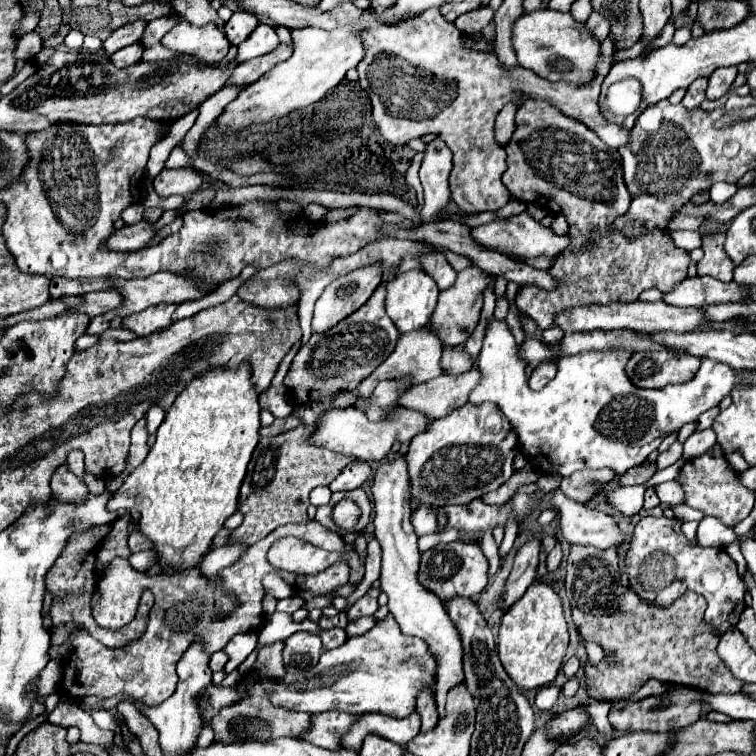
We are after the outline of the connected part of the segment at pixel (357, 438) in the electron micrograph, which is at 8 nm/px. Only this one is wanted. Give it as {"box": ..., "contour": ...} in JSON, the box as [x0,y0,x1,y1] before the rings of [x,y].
{"box":[311,407,431,461],"contour":[[[347,407],[347,409],[331,409],[327,413],[321,415],[319,419],[319,427],[317,431],[313,433],[311,441],[315,445],[321,445],[321,447],[327,447],[327,449],[333,449],[333,451],[339,451],[343,455],[351,455],[351,457],[357,457],[357,459],[363,459],[363,461],[383,461],[385,455],[393,449],[393,443],[409,443],[415,435],[427,431],[431,419],[421,413],[421,411],[415,411],[415,409],[399,409],[391,415],[391,419],[387,419],[387,423],[371,423],[363,411],[355,409],[355,407]]]}

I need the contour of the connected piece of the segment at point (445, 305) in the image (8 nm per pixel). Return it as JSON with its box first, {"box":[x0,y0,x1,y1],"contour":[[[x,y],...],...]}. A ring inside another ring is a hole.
{"box":[429,265,497,347],"contour":[[[473,265],[473,267],[467,267],[461,273],[457,273],[457,281],[453,283],[453,287],[449,287],[447,291],[441,291],[439,303],[437,303],[435,315],[431,317],[429,327],[439,333],[439,337],[443,339],[445,345],[457,347],[463,343],[463,339],[467,339],[467,335],[471,335],[471,331],[475,329],[475,325],[479,321],[479,313],[481,313],[481,305],[483,305],[483,291],[487,287],[495,287],[495,279],[497,279],[495,275],[489,275]]]}

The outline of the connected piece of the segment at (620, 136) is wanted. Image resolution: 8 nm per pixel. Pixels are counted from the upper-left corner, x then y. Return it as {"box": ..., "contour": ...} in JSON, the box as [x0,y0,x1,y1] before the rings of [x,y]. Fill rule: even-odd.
{"box":[357,9,629,213],"contour":[[[439,9],[423,11],[417,19],[409,19],[399,25],[369,23],[367,31],[363,31],[363,41],[367,51],[363,61],[357,65],[359,85],[369,93],[373,121],[381,135],[393,145],[403,145],[413,137],[439,135],[453,153],[449,189],[451,199],[463,213],[499,211],[511,199],[511,193],[501,183],[501,175],[507,169],[506,152],[495,141],[493,125],[499,109],[507,101],[517,103],[519,93],[543,99],[563,115],[585,123],[613,149],[629,139],[629,131],[607,123],[597,105],[601,81],[609,73],[617,53],[613,35],[607,35],[601,41],[603,59],[591,87],[551,83],[523,67],[505,71],[499,67],[495,55],[467,47],[461,39],[461,31],[453,23],[445,21]]]}

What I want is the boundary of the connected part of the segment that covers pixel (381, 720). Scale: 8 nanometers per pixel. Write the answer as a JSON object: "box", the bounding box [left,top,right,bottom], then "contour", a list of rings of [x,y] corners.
{"box":[343,713,419,751],"contour":[[[367,713],[363,715],[351,731],[343,737],[343,747],[357,751],[357,741],[361,741],[367,733],[381,735],[401,747],[405,747],[417,733],[419,733],[419,715],[409,715],[407,719],[395,719],[381,713]]]}

